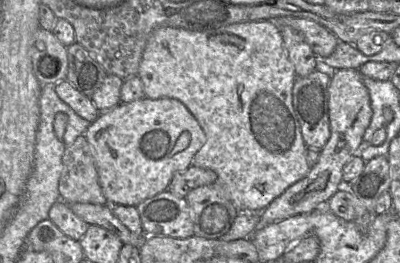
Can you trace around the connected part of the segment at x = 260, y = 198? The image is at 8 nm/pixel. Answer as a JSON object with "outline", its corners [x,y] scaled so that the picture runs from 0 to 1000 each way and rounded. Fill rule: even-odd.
{"outline":[[[685,76],[585,87],[510,122],[475,118],[425,99],[395,103],[378,122],[368,148],[343,289],[350,293],[355,308],[360,365],[378,376],[405,369],[445,376],[490,449],[513,506],[513,544],[485,589],[478,627],[533,646],[543,665],[540,692],[600,806],[655,806],[718,715],[770,662],[778,639],[768,616],[770,559],[760,540],[750,468],[733,407],[730,342],[743,289],[735,247],[723,224],[713,183],[703,106]]]}

